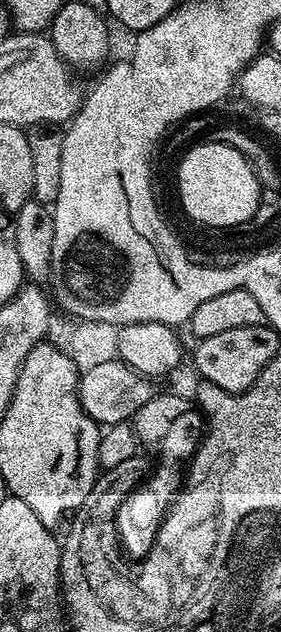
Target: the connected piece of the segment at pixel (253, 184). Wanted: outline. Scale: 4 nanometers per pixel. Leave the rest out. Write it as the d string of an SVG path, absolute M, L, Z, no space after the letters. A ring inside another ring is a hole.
M209 139L194 146L181 159L176 185L180 188L180 205L188 212L189 219L209 230L232 231L247 223L258 209L262 190L251 163L239 151Z

